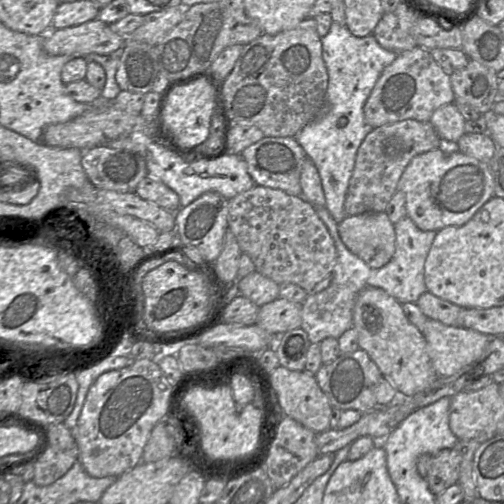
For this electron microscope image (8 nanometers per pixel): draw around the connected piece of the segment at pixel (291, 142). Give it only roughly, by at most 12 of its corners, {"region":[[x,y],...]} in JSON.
{"region":[[263,137],[241,155],[256,185],[302,197],[306,153]]}

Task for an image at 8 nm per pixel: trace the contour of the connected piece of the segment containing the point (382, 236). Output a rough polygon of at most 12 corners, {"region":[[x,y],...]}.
{"region":[[385,212],[346,216],[338,232],[371,268],[394,255]]}

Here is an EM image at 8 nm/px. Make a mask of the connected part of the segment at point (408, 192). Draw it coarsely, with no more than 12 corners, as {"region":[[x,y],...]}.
{"region":[[415,156],[397,190],[422,231],[462,226],[494,196],[488,163]]}

